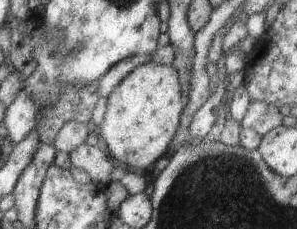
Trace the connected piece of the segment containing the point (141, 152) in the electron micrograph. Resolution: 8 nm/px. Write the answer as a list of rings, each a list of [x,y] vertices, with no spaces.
[[[146,62],[134,67],[112,89],[106,97],[102,122],[95,130],[113,161],[143,171],[170,152],[171,138],[184,106],[176,69],[171,64]]]

